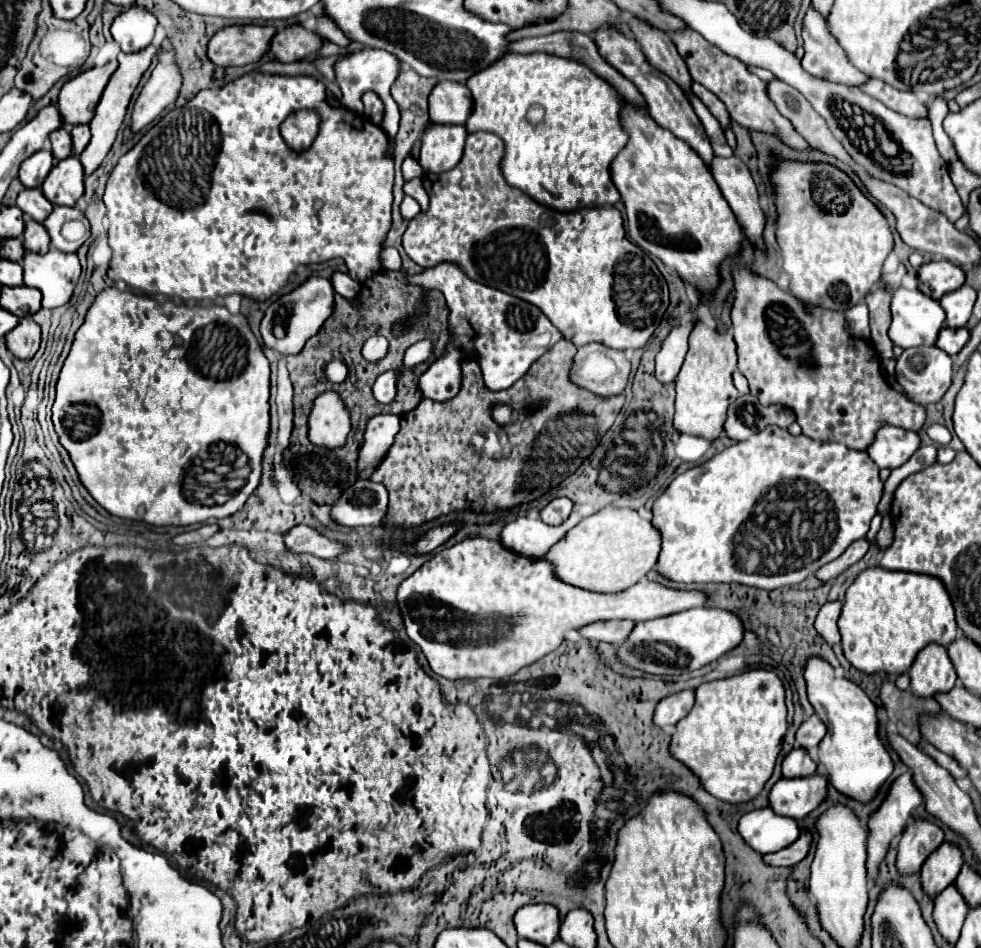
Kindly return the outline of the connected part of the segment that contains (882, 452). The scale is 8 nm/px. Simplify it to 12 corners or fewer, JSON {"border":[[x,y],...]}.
{"border":[[887,423],[867,453],[881,469],[903,465],[917,451],[915,431]]}

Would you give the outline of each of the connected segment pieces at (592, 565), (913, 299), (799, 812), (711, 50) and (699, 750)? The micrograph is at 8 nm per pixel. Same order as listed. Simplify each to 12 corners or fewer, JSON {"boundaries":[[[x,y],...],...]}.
{"boundaries":[[[605,507],[547,551],[563,581],[621,593],[657,563],[661,531]],[[895,289],[889,337],[901,349],[935,345],[945,313],[935,299]],[[827,777],[779,779],[769,807],[801,821],[827,795]],[[671,33],[693,81],[715,93],[731,119],[777,133],[795,133],[767,95],[767,83],[743,61],[699,33]],[[775,671],[661,699],[671,753],[715,797],[763,789],[787,731]]]}

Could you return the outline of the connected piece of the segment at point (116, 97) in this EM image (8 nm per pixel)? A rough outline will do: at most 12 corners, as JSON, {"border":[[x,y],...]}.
{"border":[[157,45],[119,53],[119,69],[89,123],[85,175],[107,157]]}

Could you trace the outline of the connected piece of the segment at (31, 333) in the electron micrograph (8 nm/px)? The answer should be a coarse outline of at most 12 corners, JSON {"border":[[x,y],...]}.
{"border":[[25,317],[5,335],[13,357],[33,359],[41,329]]}

